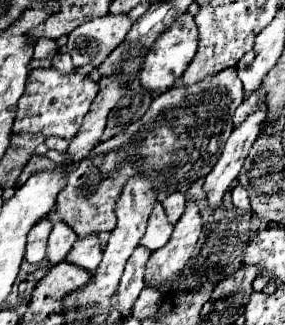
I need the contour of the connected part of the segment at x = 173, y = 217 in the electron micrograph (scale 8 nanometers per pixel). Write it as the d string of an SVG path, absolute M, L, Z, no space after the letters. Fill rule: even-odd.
M171 192L171 194L167 194L165 198L163 198L163 208L165 208L165 214L167 214L167 218L169 218L169 222L171 224L177 224L177 220L183 216L183 212L185 212L185 204L187 204L187 200L185 200L185 194L183 192Z

